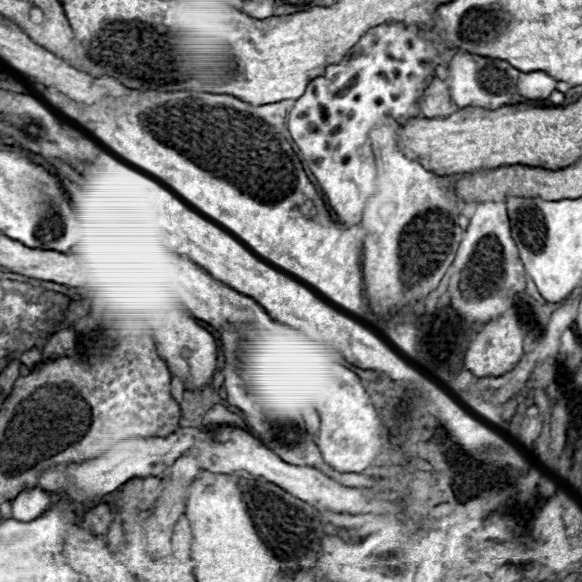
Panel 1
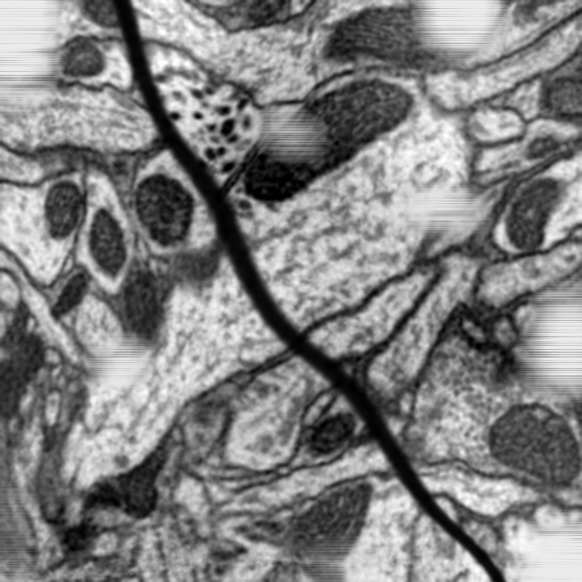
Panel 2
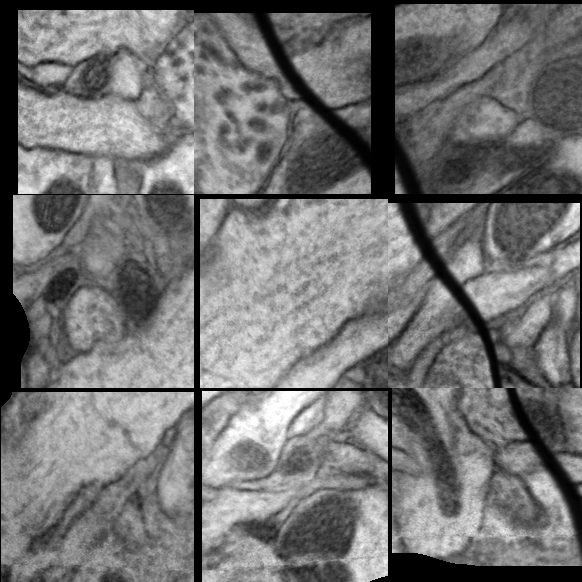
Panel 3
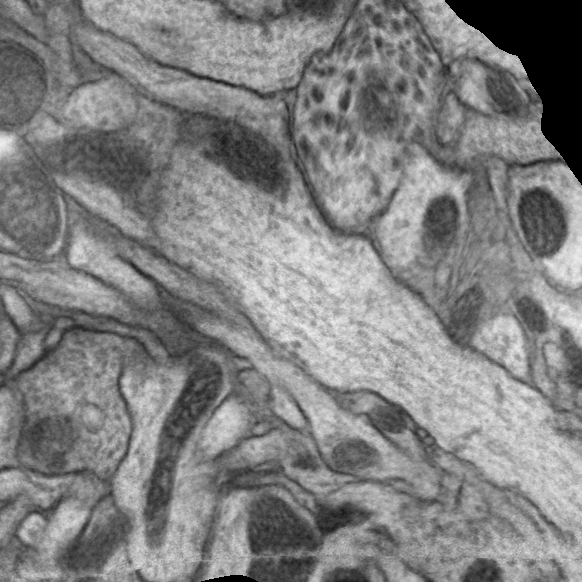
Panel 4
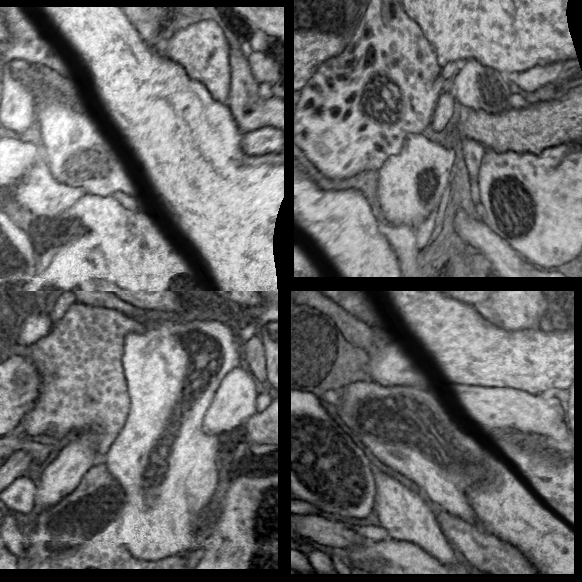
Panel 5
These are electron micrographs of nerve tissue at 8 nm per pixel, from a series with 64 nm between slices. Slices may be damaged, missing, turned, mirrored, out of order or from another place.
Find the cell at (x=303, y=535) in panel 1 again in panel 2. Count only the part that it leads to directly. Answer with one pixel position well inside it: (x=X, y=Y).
(x=357, y=545)

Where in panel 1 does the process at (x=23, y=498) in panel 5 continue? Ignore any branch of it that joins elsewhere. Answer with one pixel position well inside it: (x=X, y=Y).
(x=29, y=505)

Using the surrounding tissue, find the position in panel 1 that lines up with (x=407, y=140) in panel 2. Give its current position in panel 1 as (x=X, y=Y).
(x=148, y=156)

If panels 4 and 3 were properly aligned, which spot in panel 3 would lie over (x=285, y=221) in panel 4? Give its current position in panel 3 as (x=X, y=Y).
(x=311, y=206)

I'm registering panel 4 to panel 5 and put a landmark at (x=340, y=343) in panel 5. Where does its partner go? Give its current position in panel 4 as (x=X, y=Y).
(x=49, y=81)

